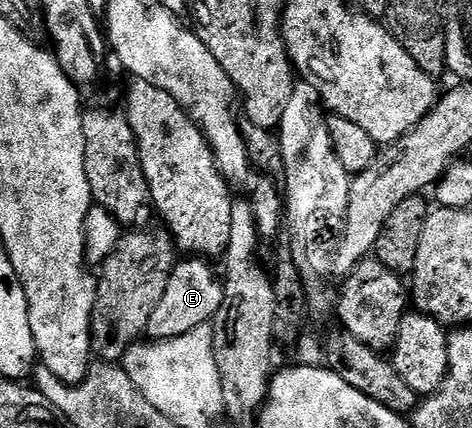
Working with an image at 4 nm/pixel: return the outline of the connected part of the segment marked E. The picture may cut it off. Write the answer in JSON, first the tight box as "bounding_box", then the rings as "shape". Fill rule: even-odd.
{"bounding_box":[146,256,224,340],"shape":[[[188,256],[177,261],[166,284],[166,292],[162,292],[162,300],[158,300],[158,308],[150,312],[146,331],[149,339],[163,340],[180,337],[190,332],[192,328],[211,323],[215,319],[218,308],[222,308],[224,284],[221,275],[217,271],[216,274],[212,271],[212,266],[211,261],[199,256]]]}

